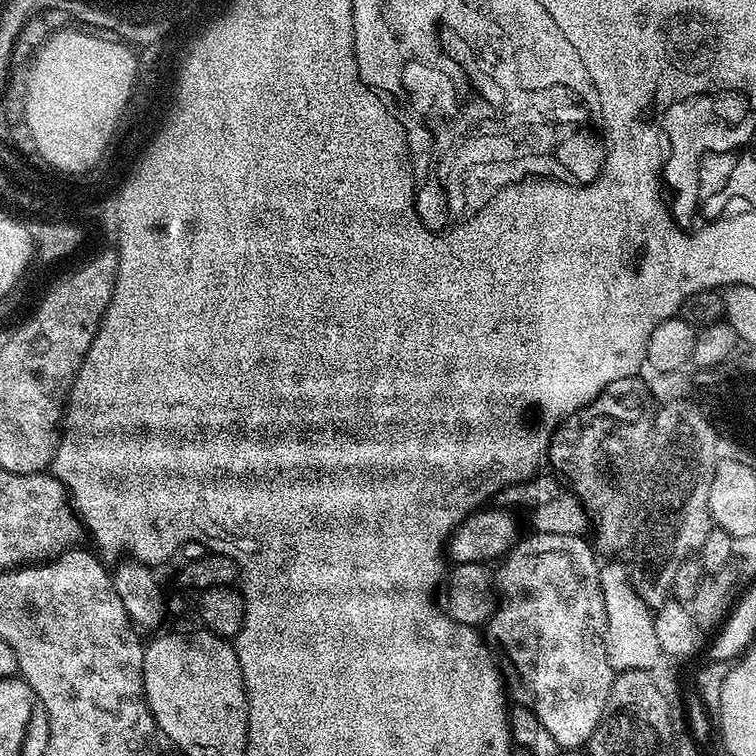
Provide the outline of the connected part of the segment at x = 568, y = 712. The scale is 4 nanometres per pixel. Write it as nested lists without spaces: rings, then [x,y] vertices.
[[[533,531],[531,535],[525,535],[523,538],[517,540],[514,547],[509,550],[507,556],[503,557],[502,563],[499,565],[501,568],[500,572],[498,568],[498,588],[502,597],[495,615],[488,619],[486,639],[488,647],[494,650],[497,657],[502,658],[502,675],[511,699],[519,707],[529,708],[534,714],[538,714],[538,722],[542,722],[542,726],[546,726],[546,730],[550,730],[551,736],[554,737],[554,742],[558,742],[561,749],[583,749],[587,745],[588,739],[594,734],[594,730],[602,718],[604,707],[606,706],[606,698],[610,694],[614,679],[614,666],[608,660],[608,651],[606,650],[608,623],[606,622],[606,606],[604,605],[602,582],[600,581],[602,564],[601,561],[596,561],[597,553],[594,551],[591,543],[588,542],[588,545],[584,541],[585,537],[583,535],[546,534],[545,532],[537,531]]]

